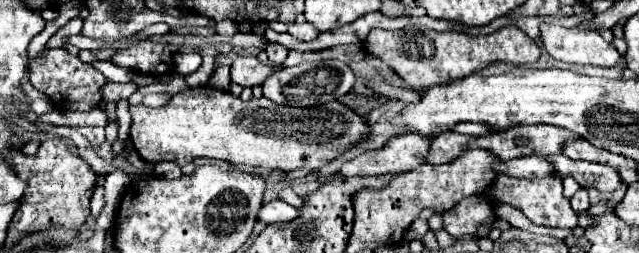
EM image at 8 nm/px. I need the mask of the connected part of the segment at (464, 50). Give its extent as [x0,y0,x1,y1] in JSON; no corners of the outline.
[363,24,539,90]

